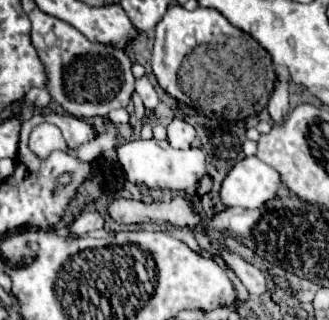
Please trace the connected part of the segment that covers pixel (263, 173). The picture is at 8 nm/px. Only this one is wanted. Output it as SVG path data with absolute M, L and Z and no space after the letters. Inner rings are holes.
M245 157L225 177L221 201L225 207L255 209L273 199L281 185L281 175L273 167L261 163L257 157Z

